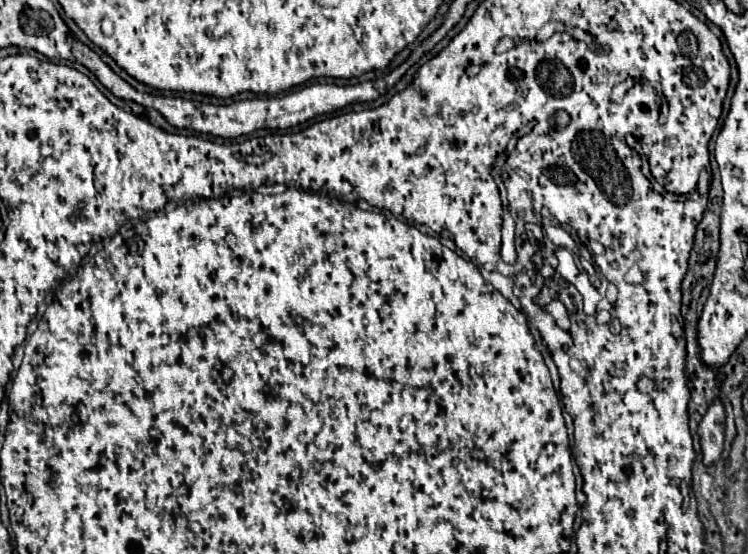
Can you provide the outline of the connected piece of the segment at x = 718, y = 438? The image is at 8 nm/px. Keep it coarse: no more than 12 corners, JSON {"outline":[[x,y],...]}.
{"outline":[[713,400],[699,424],[703,462],[721,458],[725,408]]}

